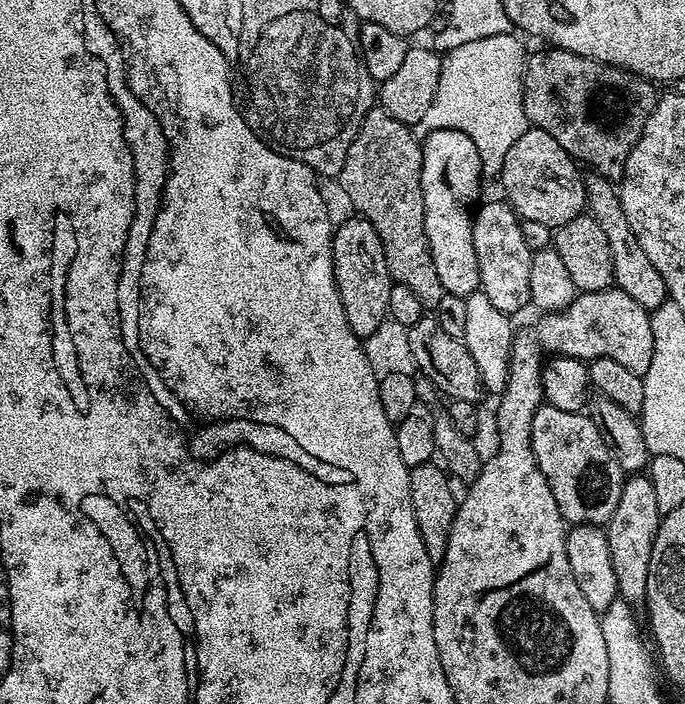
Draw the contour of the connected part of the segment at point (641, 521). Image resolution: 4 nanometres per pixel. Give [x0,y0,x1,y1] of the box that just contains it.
[606,475,662,606]

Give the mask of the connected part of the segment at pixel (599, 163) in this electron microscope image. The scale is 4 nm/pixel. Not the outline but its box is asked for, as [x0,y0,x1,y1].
[524,46,658,182]

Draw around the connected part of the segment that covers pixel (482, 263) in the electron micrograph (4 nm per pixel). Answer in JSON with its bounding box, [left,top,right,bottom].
[472,200,533,314]

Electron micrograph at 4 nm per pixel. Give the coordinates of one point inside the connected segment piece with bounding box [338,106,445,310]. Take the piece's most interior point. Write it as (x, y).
(381, 176)

